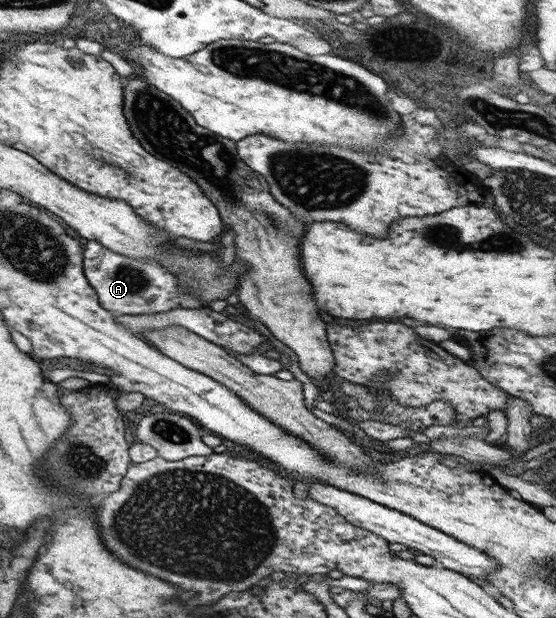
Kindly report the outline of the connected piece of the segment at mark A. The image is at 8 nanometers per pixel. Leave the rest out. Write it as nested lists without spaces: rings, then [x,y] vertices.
[[[87,240],[84,245],[82,267],[84,277],[96,292],[100,306],[116,316],[155,314],[176,308],[190,309],[204,306],[200,305],[198,297],[184,291],[178,285],[178,279],[158,263],[118,255],[96,241]]]

